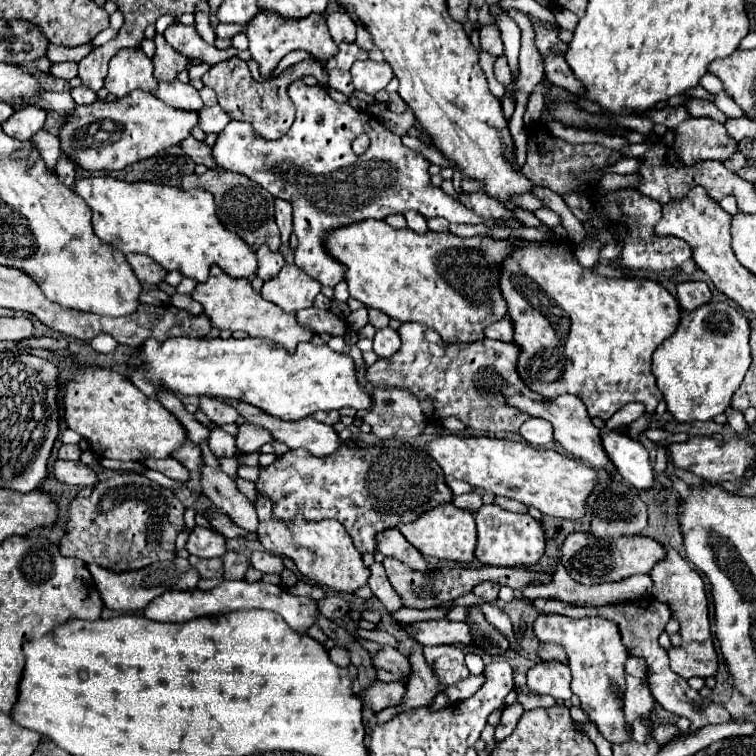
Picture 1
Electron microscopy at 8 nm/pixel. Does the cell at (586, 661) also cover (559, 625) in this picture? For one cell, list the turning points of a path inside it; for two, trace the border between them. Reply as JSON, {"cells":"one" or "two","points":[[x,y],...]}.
{"cells":"one","points":[[571,631]]}

